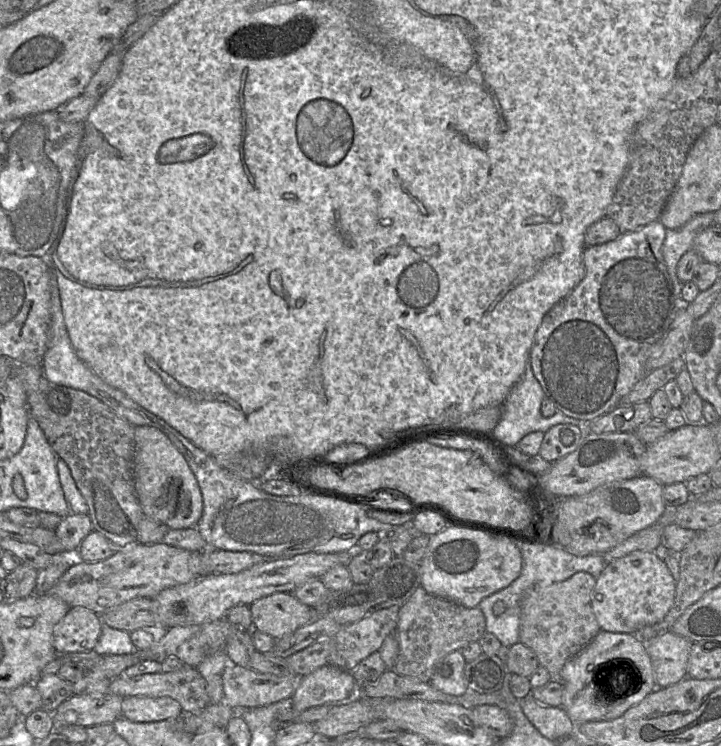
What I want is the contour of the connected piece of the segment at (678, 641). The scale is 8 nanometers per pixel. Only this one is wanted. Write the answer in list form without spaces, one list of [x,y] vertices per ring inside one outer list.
[[[668,631],[644,644],[652,662],[657,687],[676,684],[688,676],[692,641]]]

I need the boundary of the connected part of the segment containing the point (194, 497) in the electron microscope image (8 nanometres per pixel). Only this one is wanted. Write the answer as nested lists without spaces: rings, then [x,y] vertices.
[[[136,426],[133,475],[135,491],[145,518],[159,521],[171,530],[195,527],[203,512],[202,494],[196,477],[169,438],[152,426]]]

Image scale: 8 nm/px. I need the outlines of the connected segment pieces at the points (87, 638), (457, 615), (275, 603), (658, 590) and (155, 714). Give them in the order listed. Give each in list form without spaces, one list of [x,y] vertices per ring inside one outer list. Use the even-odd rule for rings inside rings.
[[[72,607],[54,627],[53,644],[56,652],[93,650],[102,626],[101,615],[84,607]]]
[[[419,586],[400,606],[396,633],[400,652],[394,671],[430,683],[434,667],[447,654],[461,650],[468,643],[479,641],[486,631],[486,619],[477,606],[467,608],[445,598],[433,596]]]
[[[274,593],[260,598],[250,606],[254,630],[275,640],[319,619],[313,607],[301,603],[291,593]]]
[[[634,551],[606,564],[592,591],[592,610],[601,630],[634,634],[644,626],[663,620],[674,603],[675,591],[676,582],[660,556],[650,551]]]
[[[167,696],[126,697],[121,704],[121,717],[133,722],[176,720],[180,719],[182,714],[179,702]]]

